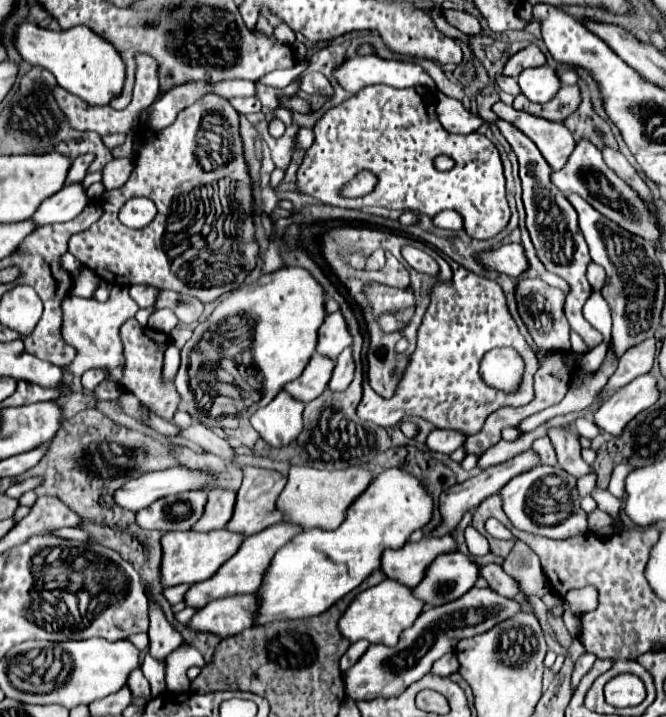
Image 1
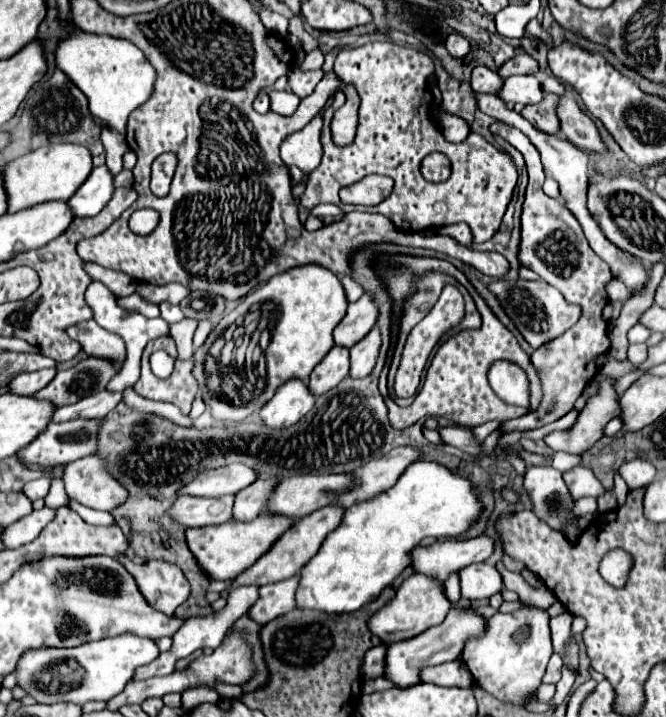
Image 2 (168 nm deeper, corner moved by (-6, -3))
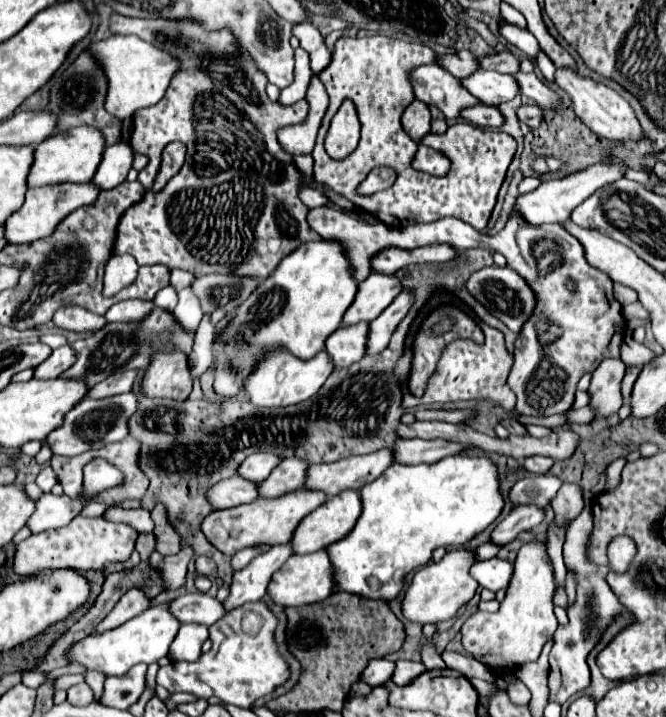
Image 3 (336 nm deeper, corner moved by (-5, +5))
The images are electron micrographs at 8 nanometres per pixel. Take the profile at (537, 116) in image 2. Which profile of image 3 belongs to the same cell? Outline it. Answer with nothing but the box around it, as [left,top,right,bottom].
[517,105,541,129]

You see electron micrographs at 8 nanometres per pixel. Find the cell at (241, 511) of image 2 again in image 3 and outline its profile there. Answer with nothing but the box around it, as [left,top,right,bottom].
[259,457,309,497]

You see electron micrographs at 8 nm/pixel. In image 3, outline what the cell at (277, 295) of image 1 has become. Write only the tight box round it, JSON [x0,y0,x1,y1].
[235,241,357,359]

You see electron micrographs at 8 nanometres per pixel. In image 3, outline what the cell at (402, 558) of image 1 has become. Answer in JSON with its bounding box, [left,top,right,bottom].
[491,505,545,545]

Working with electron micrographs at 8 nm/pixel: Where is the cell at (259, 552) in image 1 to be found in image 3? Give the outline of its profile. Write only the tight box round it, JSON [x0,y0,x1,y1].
[291,489,363,553]

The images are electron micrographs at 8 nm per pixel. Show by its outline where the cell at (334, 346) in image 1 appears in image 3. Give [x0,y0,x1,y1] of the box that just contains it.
[343,273,401,325]

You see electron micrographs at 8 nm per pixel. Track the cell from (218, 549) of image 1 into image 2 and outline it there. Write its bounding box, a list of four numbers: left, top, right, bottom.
[186,515,290,581]

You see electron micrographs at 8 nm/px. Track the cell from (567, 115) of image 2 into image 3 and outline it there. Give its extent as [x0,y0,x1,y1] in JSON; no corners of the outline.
[515,73,559,107]

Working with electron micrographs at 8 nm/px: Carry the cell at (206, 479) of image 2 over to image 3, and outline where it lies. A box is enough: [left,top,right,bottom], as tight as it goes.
[239,453,283,481]

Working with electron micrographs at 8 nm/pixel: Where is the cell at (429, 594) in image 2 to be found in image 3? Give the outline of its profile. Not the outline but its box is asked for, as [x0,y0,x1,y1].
[403,549,477,623]

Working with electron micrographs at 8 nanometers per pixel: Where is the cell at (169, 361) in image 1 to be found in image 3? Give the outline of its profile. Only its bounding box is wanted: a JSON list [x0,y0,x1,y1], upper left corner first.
[173,287,203,331]

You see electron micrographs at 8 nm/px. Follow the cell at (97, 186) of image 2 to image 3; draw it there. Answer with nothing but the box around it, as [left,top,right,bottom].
[93,141,135,191]

